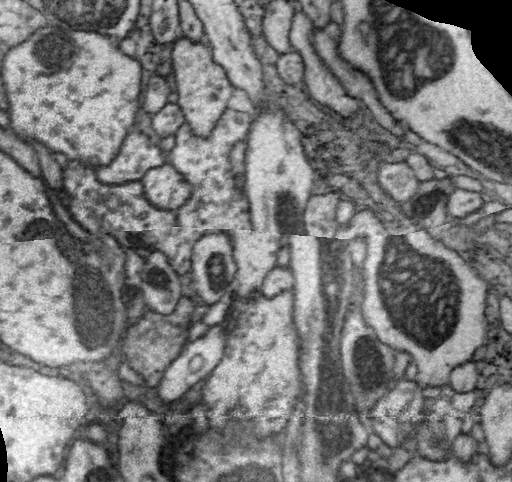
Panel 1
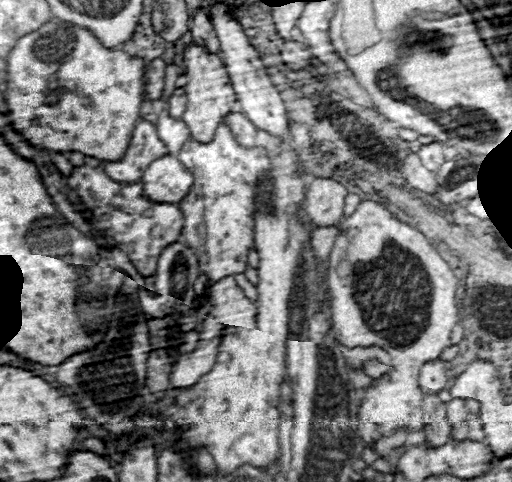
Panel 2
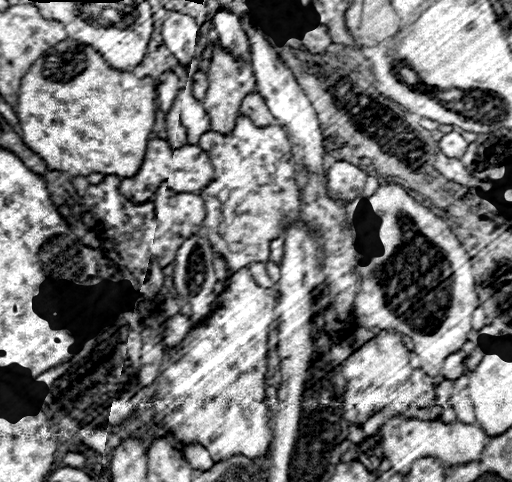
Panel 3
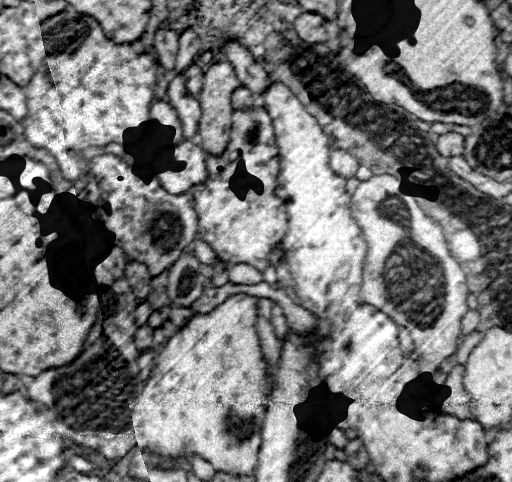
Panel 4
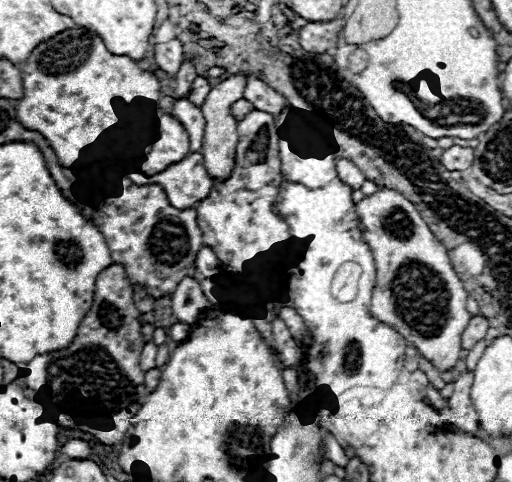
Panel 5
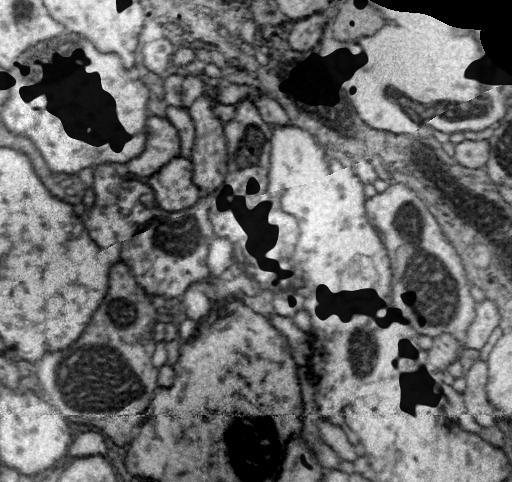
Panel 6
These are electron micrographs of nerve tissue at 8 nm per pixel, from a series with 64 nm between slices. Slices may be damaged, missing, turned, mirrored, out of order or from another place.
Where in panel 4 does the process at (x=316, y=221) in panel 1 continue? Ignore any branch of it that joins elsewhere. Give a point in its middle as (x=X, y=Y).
(x=344, y=164)

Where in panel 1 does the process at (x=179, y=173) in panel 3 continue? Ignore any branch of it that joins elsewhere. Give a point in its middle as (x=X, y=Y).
(x=163, y=186)

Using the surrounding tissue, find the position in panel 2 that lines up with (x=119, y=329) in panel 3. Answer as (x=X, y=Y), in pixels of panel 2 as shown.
(x=138, y=317)

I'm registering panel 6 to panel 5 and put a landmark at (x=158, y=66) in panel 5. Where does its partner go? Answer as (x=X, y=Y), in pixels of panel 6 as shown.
(x=147, y=70)

